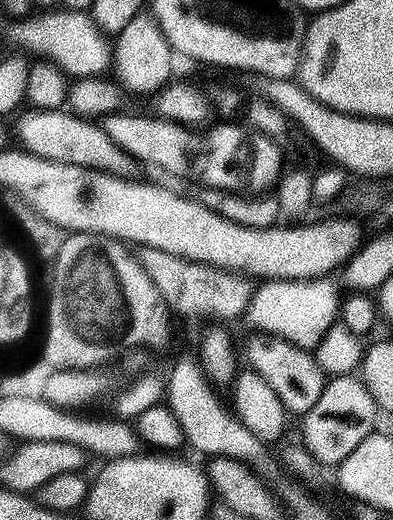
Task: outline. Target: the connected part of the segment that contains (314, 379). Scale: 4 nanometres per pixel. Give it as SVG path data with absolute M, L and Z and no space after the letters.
M254 333L252 337L247 344L247 358L250 362L248 365L252 371L261 374L265 382L273 387L274 393L281 399L288 413L302 416L311 410L317 399L321 398L327 381L327 376L314 355L287 340L267 333Z

